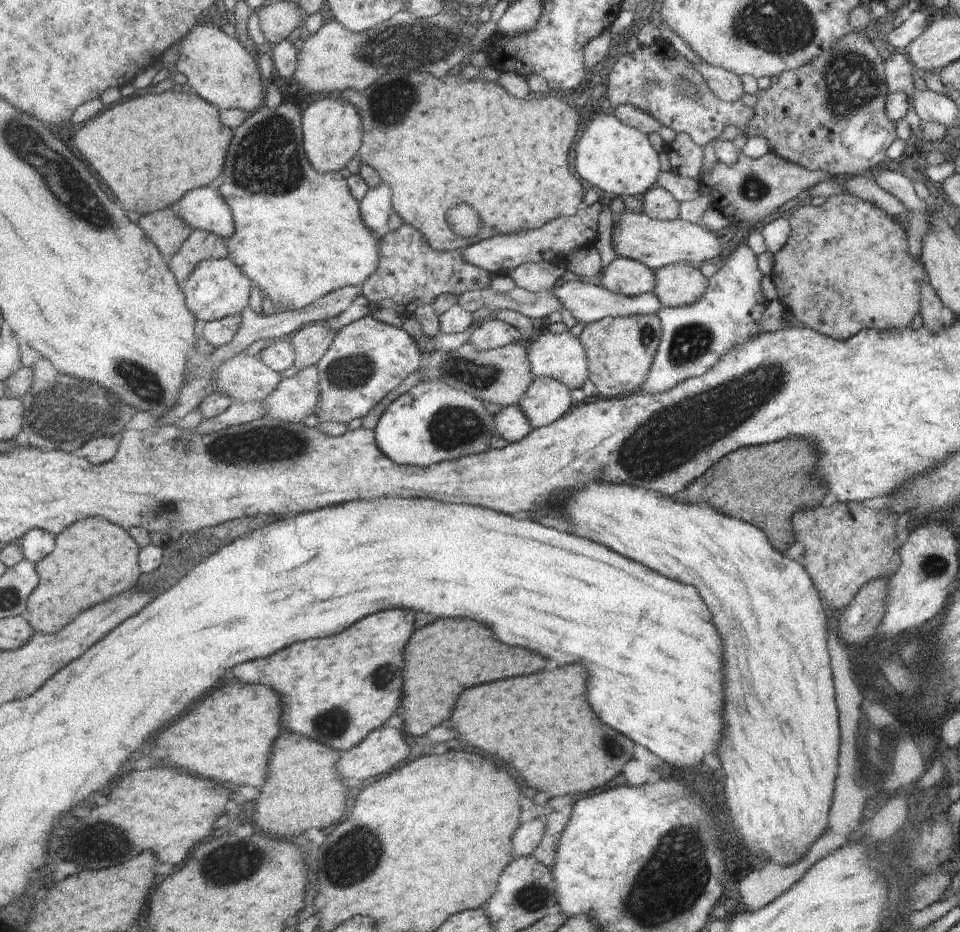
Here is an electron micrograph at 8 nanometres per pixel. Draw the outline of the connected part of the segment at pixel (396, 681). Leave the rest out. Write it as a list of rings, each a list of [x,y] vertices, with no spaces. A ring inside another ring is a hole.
[[[411,610],[379,612],[375,616],[363,618],[339,636],[299,642],[265,660],[239,664],[233,668],[233,674],[241,682],[261,682],[265,686],[271,686],[281,696],[283,728],[291,732],[297,730],[297,734],[309,736],[313,740],[321,740],[335,750],[348,751],[363,742],[370,732],[385,726],[385,722],[399,710],[399,706],[403,706],[403,648],[409,642],[413,630],[415,626]]]

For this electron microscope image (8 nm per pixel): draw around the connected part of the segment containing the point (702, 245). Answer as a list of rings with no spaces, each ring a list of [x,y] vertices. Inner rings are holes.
[[[625,210],[625,214],[619,220],[614,220],[611,244],[618,257],[638,260],[652,269],[679,262],[694,265],[699,265],[704,260],[718,262],[724,254],[719,239],[709,230],[703,230],[681,218],[671,221],[653,220],[645,212],[639,214],[631,210]]]

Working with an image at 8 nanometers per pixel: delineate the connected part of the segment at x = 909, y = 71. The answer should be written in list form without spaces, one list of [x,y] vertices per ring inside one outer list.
[[[891,53],[883,61],[885,84],[889,93],[903,92],[913,96],[913,78],[915,66],[906,55]]]

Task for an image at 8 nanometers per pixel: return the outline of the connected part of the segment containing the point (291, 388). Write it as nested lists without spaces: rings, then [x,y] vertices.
[[[316,366],[305,368],[291,378],[284,378],[279,388],[263,400],[267,417],[302,423],[307,416],[317,414],[321,406],[321,383]]]

